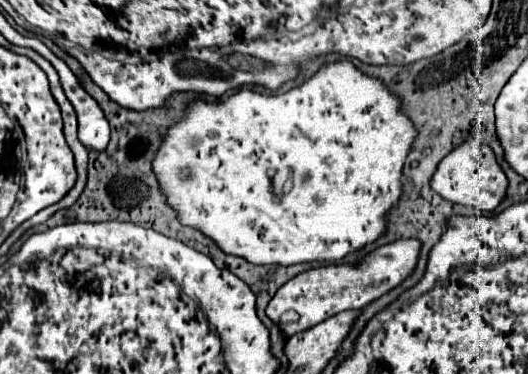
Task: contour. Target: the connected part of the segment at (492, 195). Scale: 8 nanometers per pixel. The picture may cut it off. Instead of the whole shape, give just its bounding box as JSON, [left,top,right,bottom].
[431,139,507,213]

